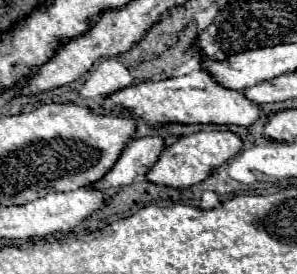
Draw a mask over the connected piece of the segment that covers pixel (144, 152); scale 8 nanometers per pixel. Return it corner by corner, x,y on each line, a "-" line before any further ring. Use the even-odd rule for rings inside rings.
157,135
133,139
121,153
115,167
99,183
95,183
95,189
109,191
109,189
119,189
123,185
131,185
137,175
145,175
147,173
145,169
147,167
151,169
157,163
161,151
165,149
165,143
167,141
-
139,165
143,167
139,169

